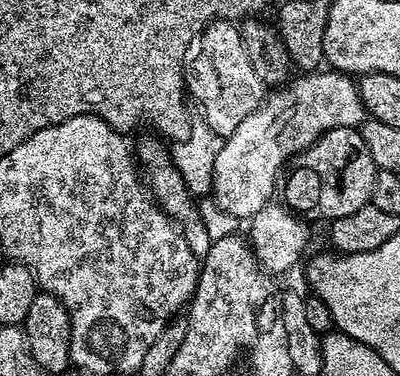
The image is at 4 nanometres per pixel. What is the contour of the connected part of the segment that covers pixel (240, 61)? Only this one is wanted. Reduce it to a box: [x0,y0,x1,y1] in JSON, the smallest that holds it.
[185,20,267,137]

